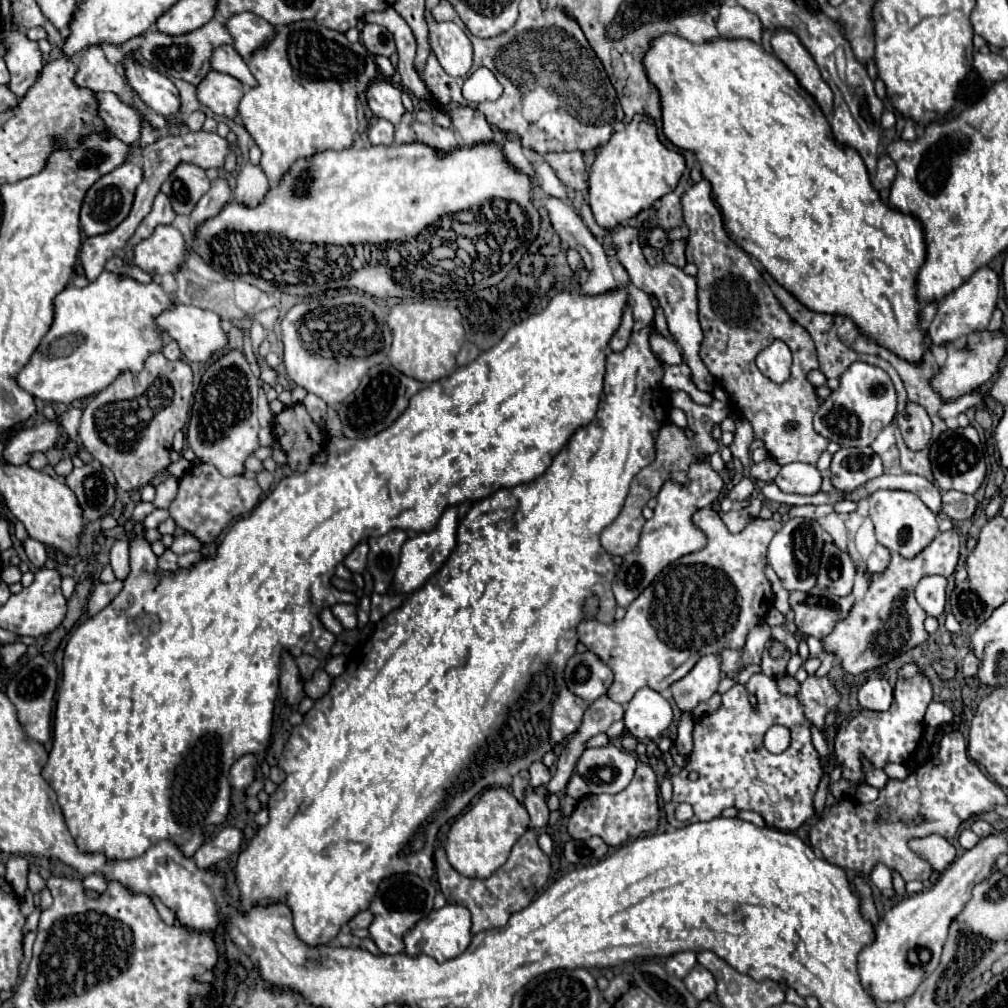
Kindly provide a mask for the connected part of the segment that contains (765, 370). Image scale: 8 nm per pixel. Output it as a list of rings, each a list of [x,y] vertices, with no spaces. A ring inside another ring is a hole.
[[[773,341],[757,355],[757,365],[765,377],[775,383],[785,383],[789,379],[791,367],[791,351],[783,341]]]

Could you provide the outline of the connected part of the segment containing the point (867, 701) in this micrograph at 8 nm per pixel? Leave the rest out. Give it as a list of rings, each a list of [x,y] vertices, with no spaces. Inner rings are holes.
[[[869,679],[859,689],[859,703],[863,709],[871,711],[887,711],[893,701],[893,687],[887,679]]]

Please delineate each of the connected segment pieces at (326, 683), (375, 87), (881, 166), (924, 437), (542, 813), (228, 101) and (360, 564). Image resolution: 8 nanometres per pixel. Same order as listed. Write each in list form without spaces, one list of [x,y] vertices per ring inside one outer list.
[[[319,669],[319,671],[315,671],[313,679],[305,683],[305,693],[307,693],[307,697],[311,697],[315,701],[331,689],[331,683],[333,683],[331,675],[325,669]]]
[[[383,77],[375,79],[367,87],[365,97],[367,97],[367,105],[373,113],[373,117],[377,117],[377,119],[387,119],[393,125],[397,125],[401,115],[405,113],[405,107],[401,103],[401,91]]]
[[[883,155],[877,163],[877,173],[873,177],[873,187],[875,189],[885,189],[885,187],[891,187],[893,179],[895,179],[895,173],[897,173],[897,165],[895,161],[889,157],[889,155]]]
[[[907,403],[907,409],[903,413],[897,413],[897,425],[911,451],[921,451],[929,445],[933,423],[927,411],[923,411],[923,407]]]
[[[527,791],[525,801],[523,801],[529,817],[531,817],[531,827],[533,829],[543,829],[549,823],[549,809],[545,803],[545,797],[535,795],[535,791]]]
[[[211,69],[205,75],[205,79],[199,85],[195,85],[195,91],[197,91],[197,101],[209,107],[213,113],[235,117],[245,87],[235,77]]]
[[[359,543],[347,557],[345,557],[345,567],[351,571],[351,573],[363,573],[365,565],[367,565],[367,553],[369,553],[369,547],[367,543]]]

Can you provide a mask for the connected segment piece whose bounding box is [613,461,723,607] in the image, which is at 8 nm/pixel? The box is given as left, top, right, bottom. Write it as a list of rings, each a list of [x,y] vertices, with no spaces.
[[[695,461],[691,465],[687,487],[675,485],[675,483],[663,485],[663,489],[657,495],[655,515],[649,521],[645,521],[637,547],[631,553],[627,553],[623,557],[623,563],[617,567],[617,573],[613,579],[613,593],[615,593],[617,605],[629,607],[649,587],[649,583],[657,577],[657,573],[663,571],[663,567],[667,567],[669,563],[673,563],[675,559],[687,553],[693,553],[705,547],[707,543],[705,535],[691,523],[691,515],[697,509],[711,505],[719,497],[721,489],[723,489],[723,479],[719,477],[719,473],[711,469],[707,461]]]

